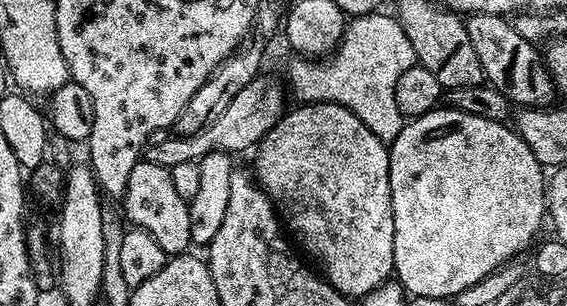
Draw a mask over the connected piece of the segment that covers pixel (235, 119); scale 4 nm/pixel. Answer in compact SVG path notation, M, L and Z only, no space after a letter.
M266 75L255 77L233 97L233 102L229 103L229 107L209 127L203 128L196 135L187 137L170 135L171 137L167 139L148 144L143 152L144 160L171 169L180 163L200 160L215 151L235 155L237 151L252 150L286 112L285 95L287 96L284 84L282 87L277 80Z

